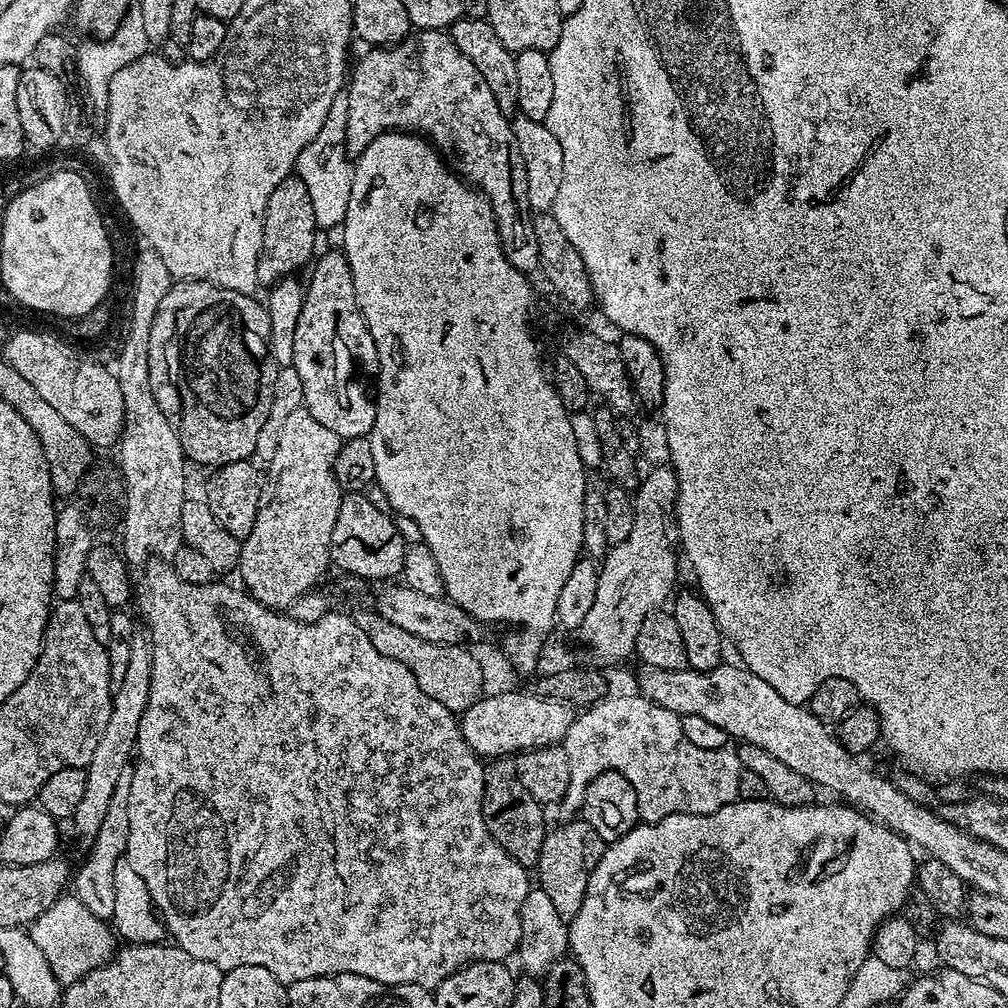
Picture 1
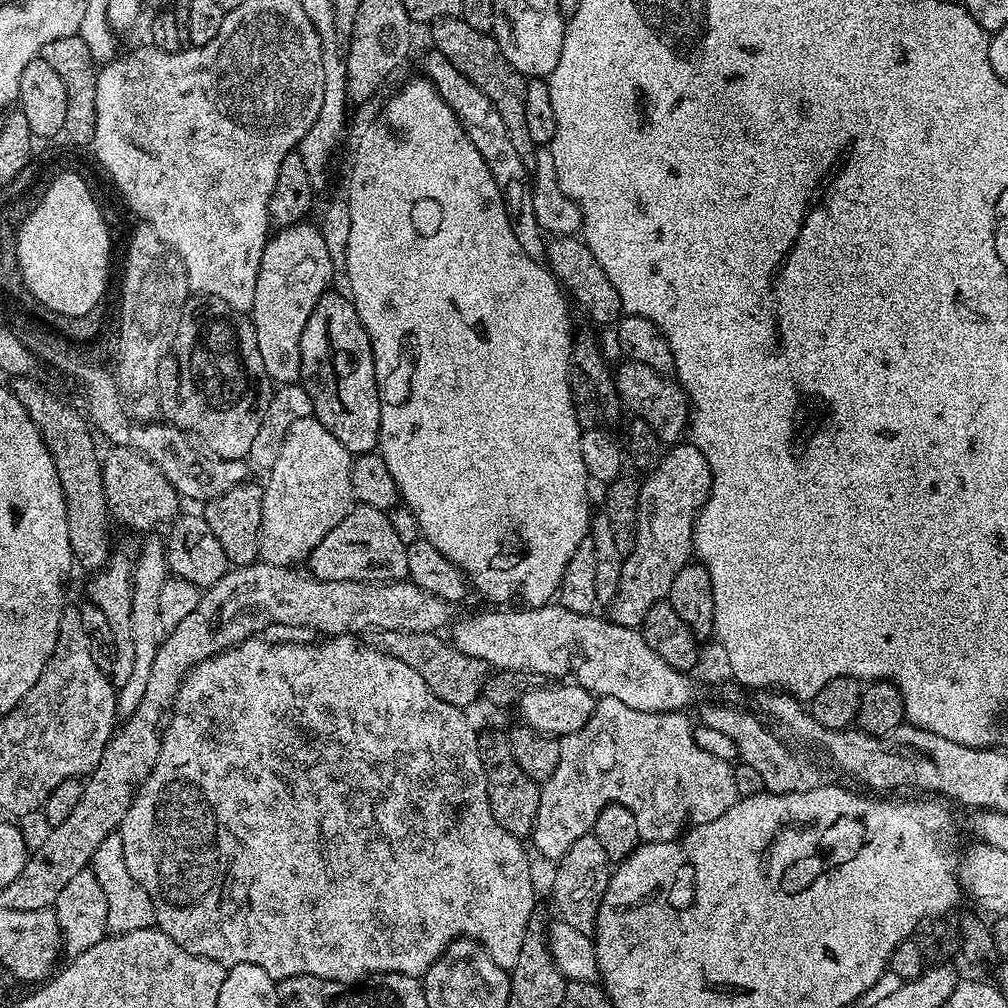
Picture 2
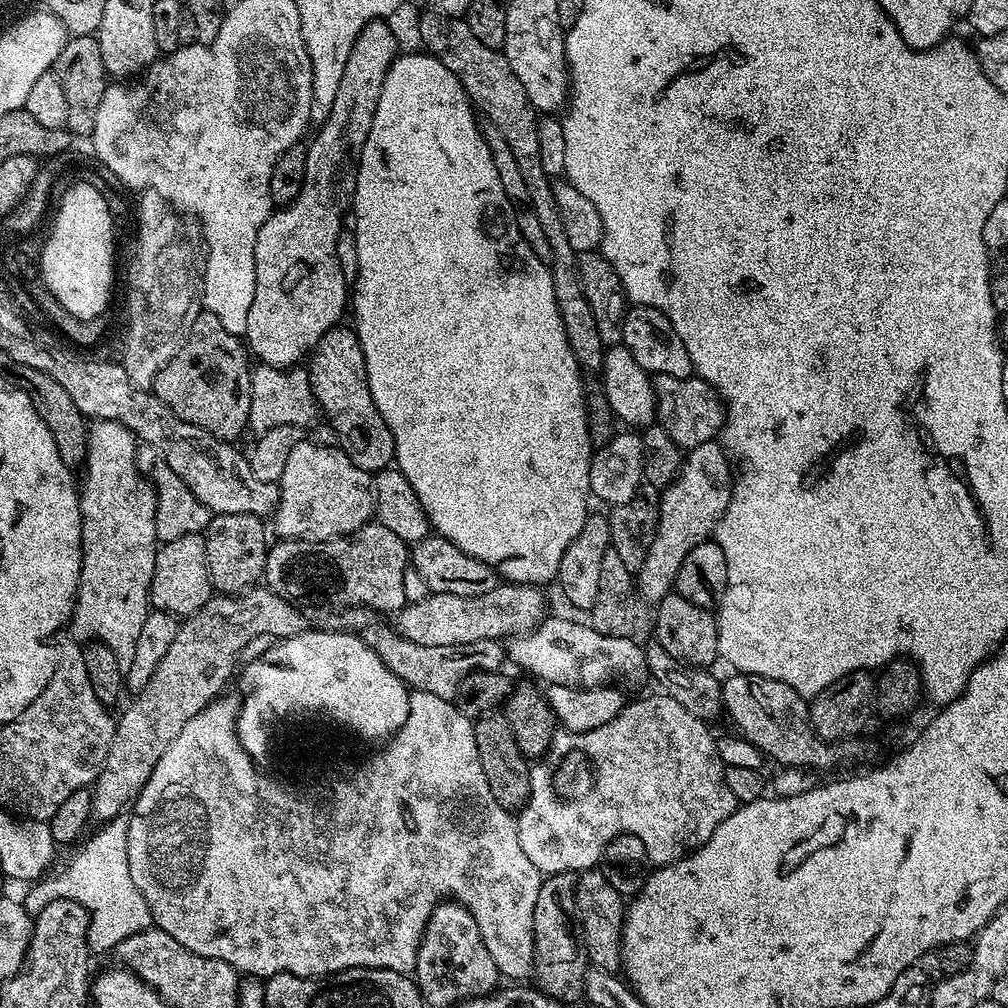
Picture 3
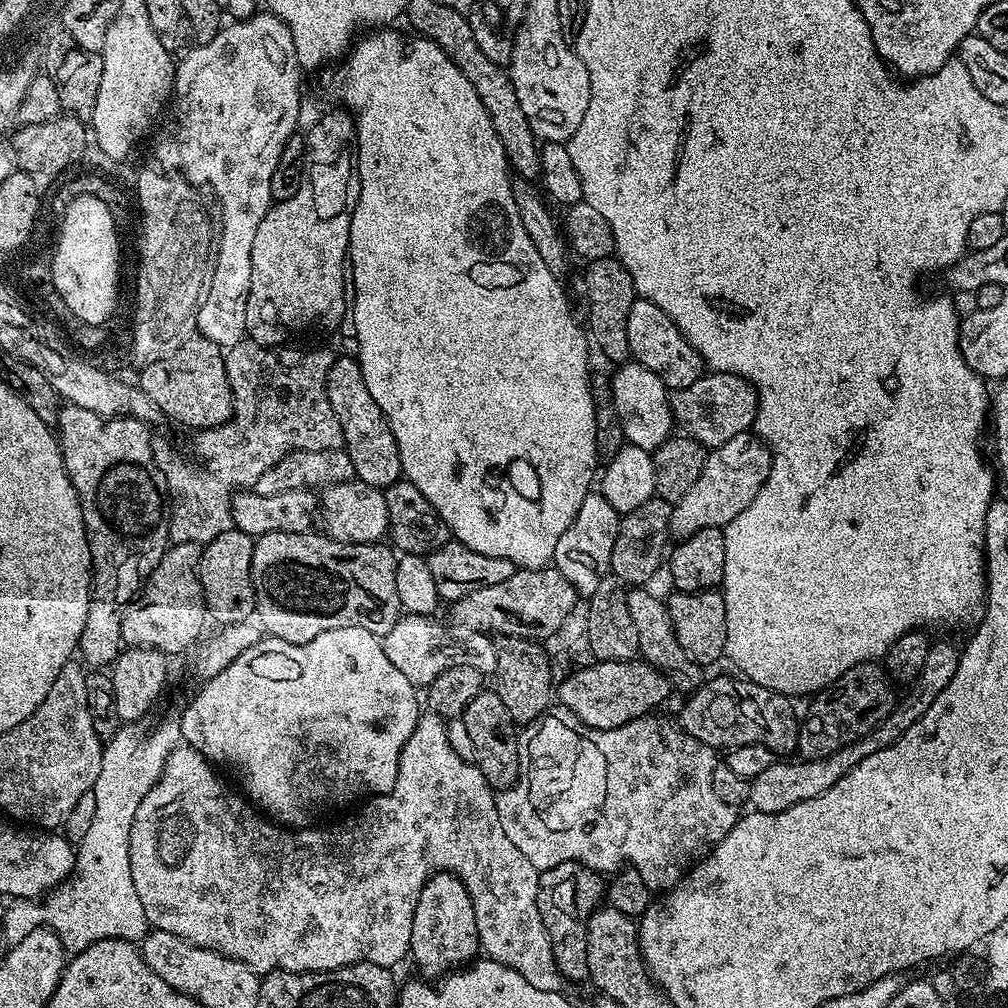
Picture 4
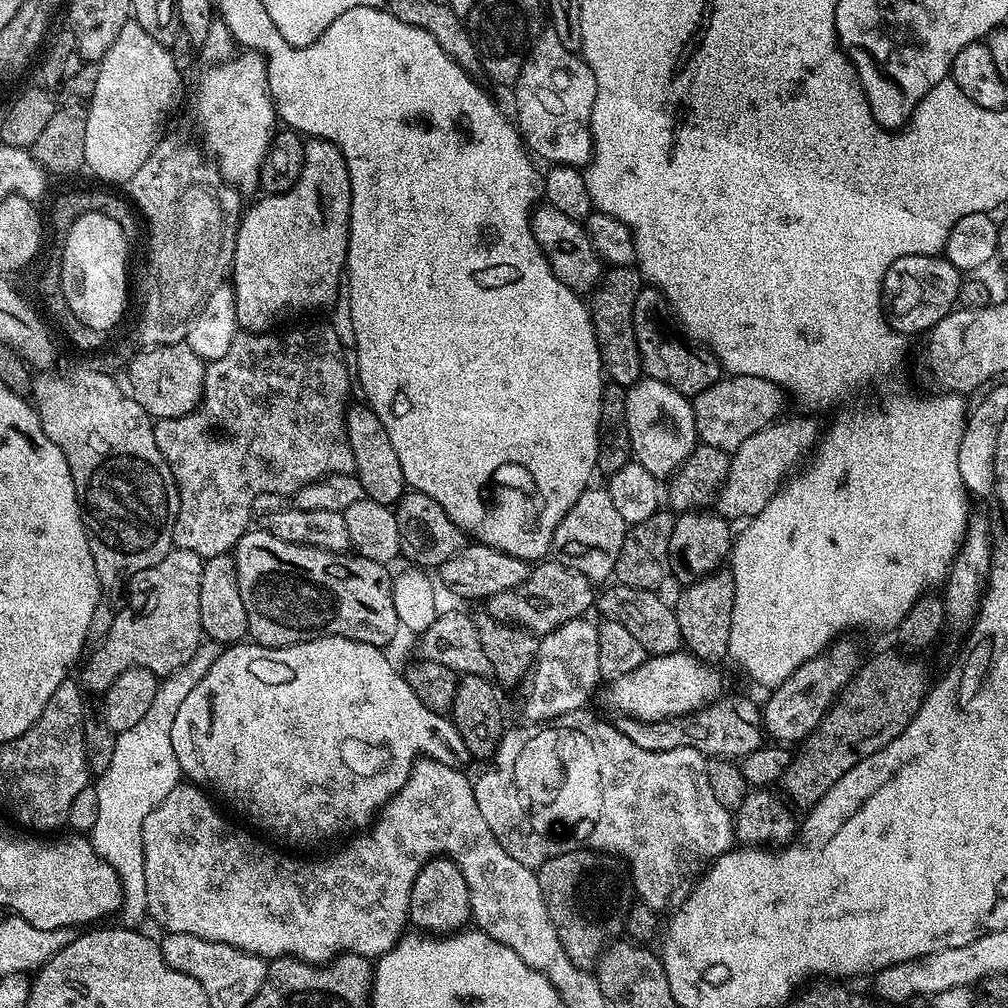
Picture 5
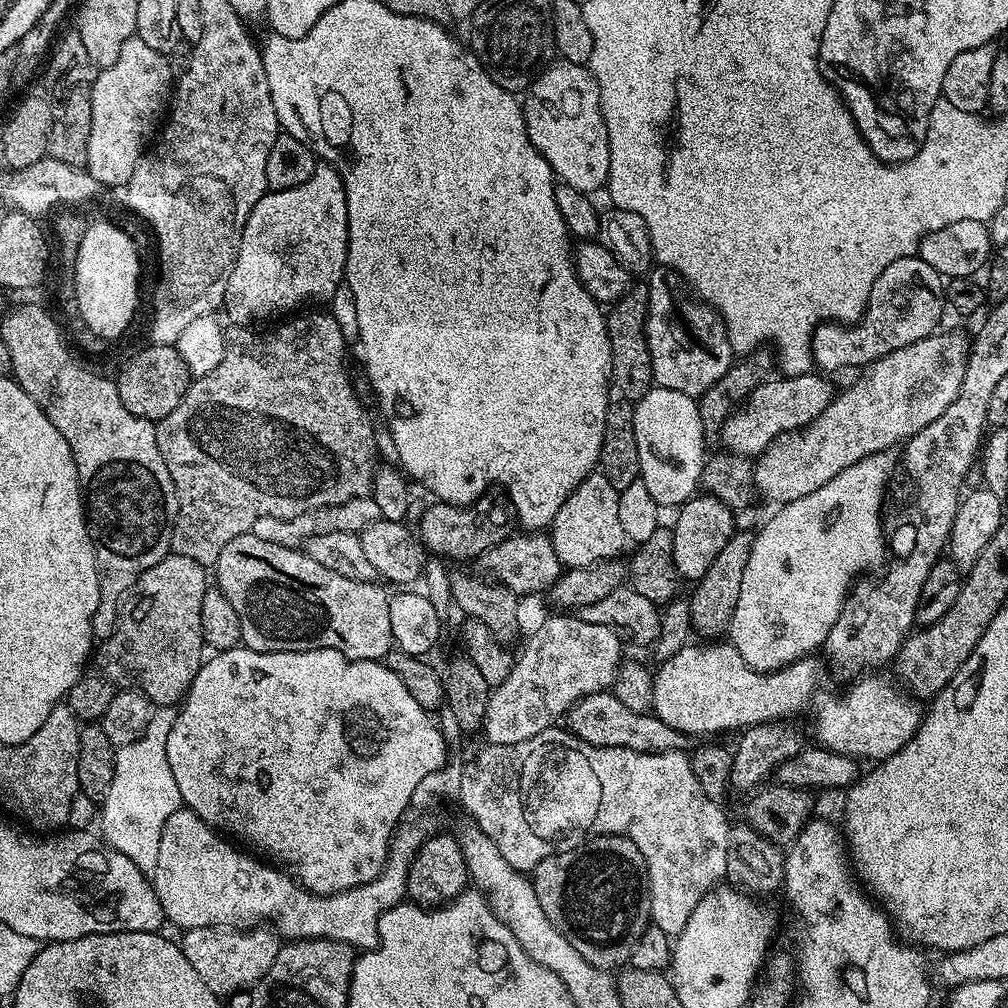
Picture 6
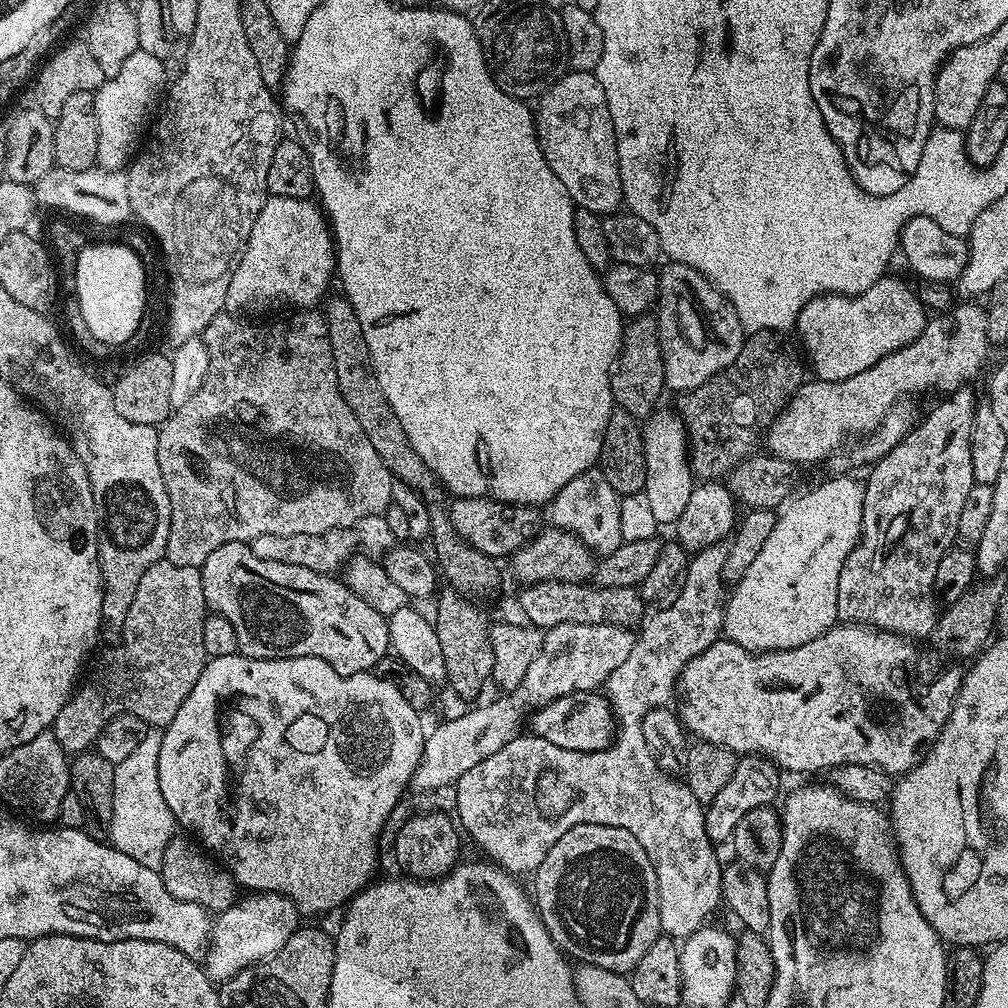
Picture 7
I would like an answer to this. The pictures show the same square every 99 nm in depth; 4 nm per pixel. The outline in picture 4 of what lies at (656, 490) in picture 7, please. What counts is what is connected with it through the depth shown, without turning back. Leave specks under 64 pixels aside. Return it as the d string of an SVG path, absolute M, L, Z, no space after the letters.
M625 361L617 368L619 369L608 386L612 390L612 400L618 410L619 421L622 422L625 441L653 452L668 440L674 430L669 389L652 370L636 361Z

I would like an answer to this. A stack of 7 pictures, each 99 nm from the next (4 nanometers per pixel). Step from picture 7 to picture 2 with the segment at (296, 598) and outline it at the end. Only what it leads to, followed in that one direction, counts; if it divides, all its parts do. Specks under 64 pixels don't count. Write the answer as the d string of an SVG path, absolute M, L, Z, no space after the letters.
M357 503L308 556L307 571L320 580L395 582L405 579L408 544L388 516L391 515L383 508Z

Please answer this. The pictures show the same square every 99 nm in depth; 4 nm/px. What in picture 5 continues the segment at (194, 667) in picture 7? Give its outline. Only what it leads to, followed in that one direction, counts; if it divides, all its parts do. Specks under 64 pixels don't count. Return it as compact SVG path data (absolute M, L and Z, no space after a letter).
M173 547L162 562L131 577L132 593L124 609L113 615L108 635L83 661L84 673L78 680L85 693L107 692L114 680L131 668L145 668L163 678L190 662L194 650L202 643L198 590L203 569L204 560L198 554Z

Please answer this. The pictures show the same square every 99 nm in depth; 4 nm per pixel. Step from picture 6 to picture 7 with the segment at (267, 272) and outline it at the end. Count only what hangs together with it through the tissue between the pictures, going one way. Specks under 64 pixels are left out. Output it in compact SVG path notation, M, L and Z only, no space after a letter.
M269 196L262 210L258 210L258 218L254 218L254 226L246 242L246 250L238 266L232 270L230 286L226 289L224 311L233 314L252 314L248 312L268 312L271 308L312 310L329 295L328 287L334 284L335 276L336 242L324 209L312 198L299 200Z

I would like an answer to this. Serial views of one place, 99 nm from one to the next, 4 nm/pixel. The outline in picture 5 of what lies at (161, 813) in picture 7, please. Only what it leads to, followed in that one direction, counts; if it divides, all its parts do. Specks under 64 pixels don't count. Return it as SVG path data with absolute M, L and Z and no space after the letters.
M202 642L198 646L198 650L194 650L190 662L186 662L181 668L174 670L169 676L163 677L157 683L156 693L151 705L146 709L146 715L134 726L130 726L130 730L116 733L114 756L110 761L110 766L106 767L105 772L100 774L95 781L94 787L98 794L98 822L94 822L90 839L96 853L110 866L114 866L114 870L122 882L122 890L124 891L122 917L124 916L123 923L125 925L139 925L139 920L145 919L148 911L146 858L142 850L142 826L150 812L161 804L170 794L170 790L174 790L182 780L178 758L174 754L174 742L170 738L170 729L174 727L174 717L178 714L178 706L182 706L182 702L194 691L194 686L198 686L198 682L202 682L202 678L206 678L210 666L214 666L221 651L221 645Z

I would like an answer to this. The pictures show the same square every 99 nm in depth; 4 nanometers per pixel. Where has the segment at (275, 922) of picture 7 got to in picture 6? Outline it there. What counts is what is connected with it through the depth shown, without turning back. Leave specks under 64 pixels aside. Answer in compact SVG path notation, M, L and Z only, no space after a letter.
M256 926L251 930L227 928L189 928L179 941L180 949L186 954L190 966L221 998L231 998L251 989L270 970L278 954L282 940L271 927Z

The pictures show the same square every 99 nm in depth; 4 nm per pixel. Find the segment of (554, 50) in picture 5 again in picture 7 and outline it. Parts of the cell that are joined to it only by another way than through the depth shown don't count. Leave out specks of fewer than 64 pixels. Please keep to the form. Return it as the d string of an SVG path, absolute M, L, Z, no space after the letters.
M565 71L564 75L539 97L534 115L536 136L540 140L542 154L550 170L558 174L558 182L566 186L566 194L570 194L573 205L596 212L601 218L617 211L624 204L624 191L616 153L616 131L610 118L610 106L606 102L606 90L602 90L602 82L598 82L595 72Z

